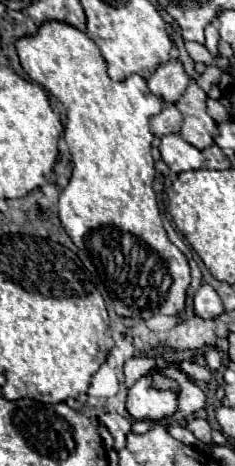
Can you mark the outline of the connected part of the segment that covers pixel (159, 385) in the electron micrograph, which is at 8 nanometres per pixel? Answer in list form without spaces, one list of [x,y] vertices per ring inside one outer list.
[[[150,370],[148,376],[152,378],[152,386],[154,386],[156,390],[170,390],[170,392],[174,392],[174,394],[180,394],[178,382],[176,382],[176,380],[170,380],[170,378],[164,376],[160,370]]]

